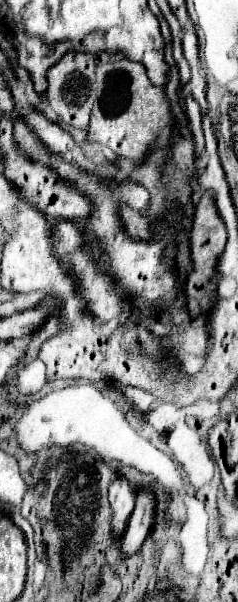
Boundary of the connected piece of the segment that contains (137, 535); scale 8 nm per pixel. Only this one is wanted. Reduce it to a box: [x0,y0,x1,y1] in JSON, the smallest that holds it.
[122,490,156,554]

